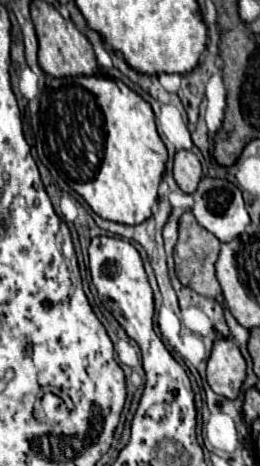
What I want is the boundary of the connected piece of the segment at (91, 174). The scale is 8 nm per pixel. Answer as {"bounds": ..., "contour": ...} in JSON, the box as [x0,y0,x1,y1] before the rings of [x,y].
{"bounds":[34,76,168,226],"contour":[[[48,76],[34,128],[42,164],[60,184],[64,180],[78,192],[100,218],[134,226],[152,216],[168,152],[156,132],[150,104],[124,82],[106,76]]]}

